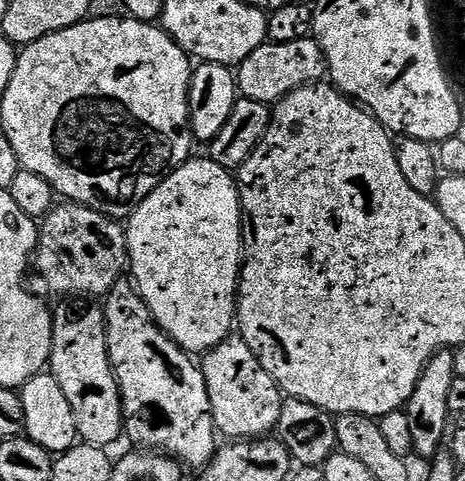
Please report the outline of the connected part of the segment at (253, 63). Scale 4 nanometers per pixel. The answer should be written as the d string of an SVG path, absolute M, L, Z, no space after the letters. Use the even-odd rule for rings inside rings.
M314 38L280 44L268 42L257 46L257 50L253 50L245 62L237 65L237 92L244 100L274 106L293 90L303 88L306 84L320 83L326 76L327 59Z

